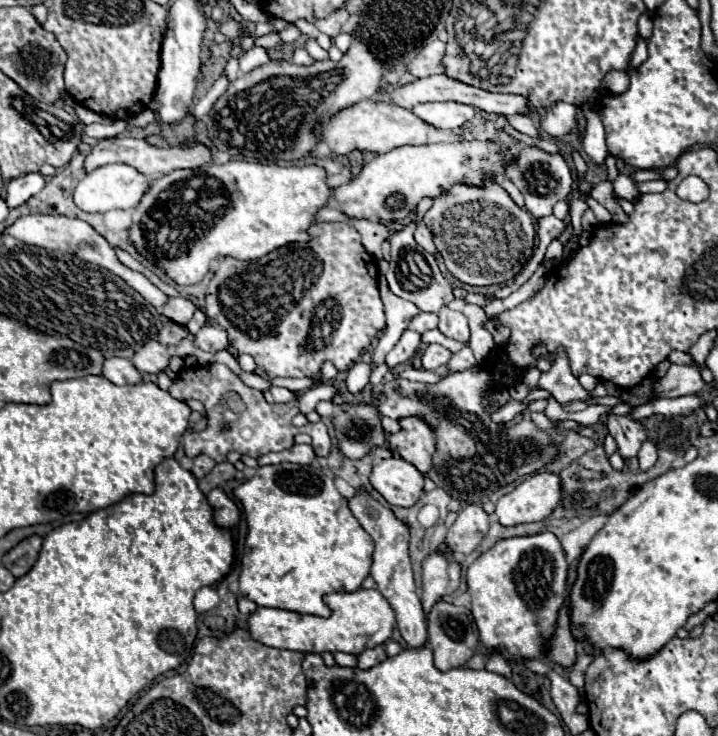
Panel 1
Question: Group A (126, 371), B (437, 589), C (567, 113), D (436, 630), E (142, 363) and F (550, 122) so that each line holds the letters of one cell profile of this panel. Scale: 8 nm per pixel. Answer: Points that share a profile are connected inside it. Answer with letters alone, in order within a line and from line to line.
A
B
C F
D
E

